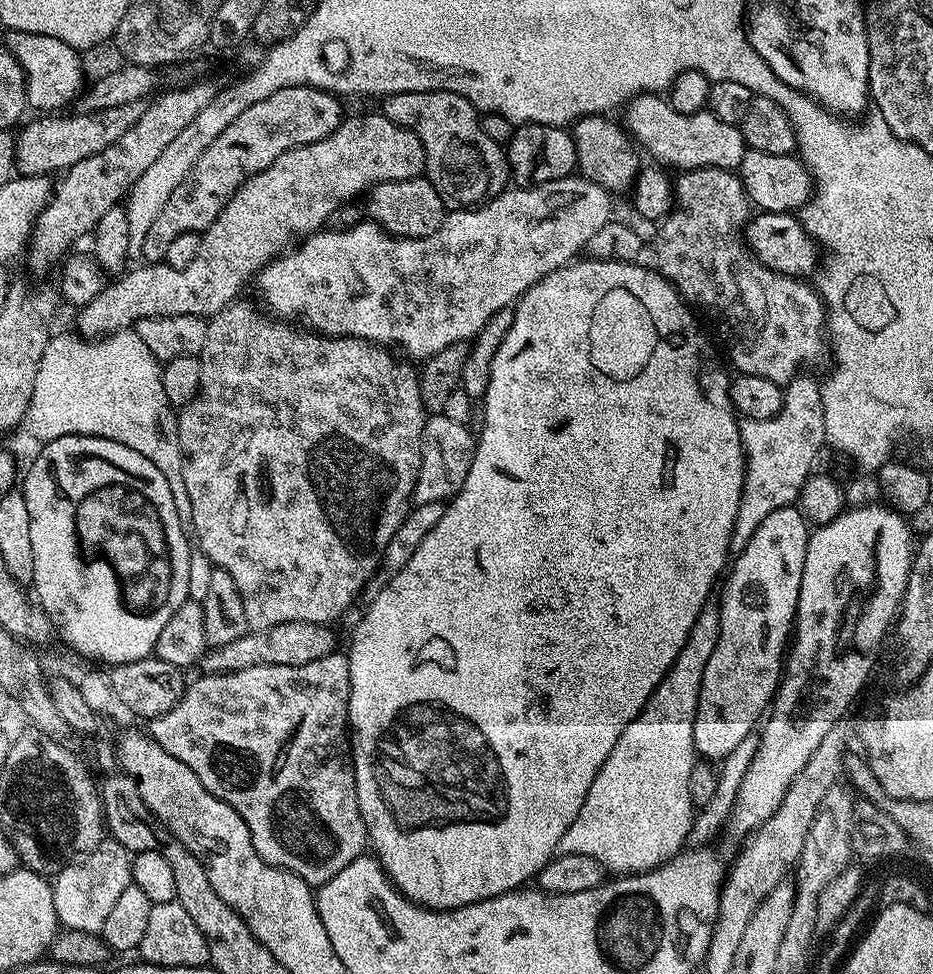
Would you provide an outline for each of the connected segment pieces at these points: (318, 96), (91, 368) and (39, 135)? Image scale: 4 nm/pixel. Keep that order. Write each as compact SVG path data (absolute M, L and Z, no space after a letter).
M301 86L278 90L270 94L270 98L262 98L262 102L254 102L254 106L242 110L242 114L238 114L238 118L206 146L186 178L174 186L174 194L170 194L166 206L162 206L162 214L154 218L142 241L143 259L150 264L161 263L170 242L174 242L178 234L206 231L214 218L222 214L226 202L230 202L232 195L254 173L266 170L266 166L286 150L326 138L345 119L346 112L340 109L340 103L339 95L323 92L321 88Z
M134 330L110 332L92 339L71 335L53 335L49 339L42 362L38 362L38 378L34 378L34 394L30 394L30 406L22 421L23 427L28 427L29 434L39 442L63 436L97 436L130 446L130 450L138 450L142 458L150 458L150 462L162 470L162 478L170 482L170 494L174 494L174 510L178 510L180 524L186 530L191 529L190 494L186 494L184 455L180 453L176 429L178 416L166 398L166 390L162 390L161 361L152 357Z
M127 104L114 106L108 110L98 110L90 114L44 114L40 120L32 120L16 136L15 171L22 176L42 176L45 174L63 173L70 166L82 162L82 158L90 158L90 154L98 154L98 150L106 150L110 142L118 142L134 122L138 122L141 105Z

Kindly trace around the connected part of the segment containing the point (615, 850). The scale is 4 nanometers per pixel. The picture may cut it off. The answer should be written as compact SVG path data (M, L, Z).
M709 602L698 614L686 646L682 646L678 658L670 666L654 694L650 694L638 718L634 718L634 722L630 722L630 726L622 730L622 738L614 742L614 750L610 750L606 762L602 762L586 794L586 802L582 802L582 808L578 810L578 818L574 818L570 830L562 834L559 855L586 854L612 874L650 872L661 864L667 864L673 856L680 855L688 843L690 826L694 819L690 798L690 770L696 756L694 718L698 694L702 686L704 667L706 662L710 662L710 654L714 654L714 646L718 642L719 629L719 603Z

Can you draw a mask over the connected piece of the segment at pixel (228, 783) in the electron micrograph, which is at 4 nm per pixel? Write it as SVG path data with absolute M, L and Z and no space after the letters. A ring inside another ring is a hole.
M337 650L331 652L326 658L318 658L314 662L306 662L306 666L278 666L278 665L258 665L251 666L249 669L238 670L237 672L200 674L196 681L189 683L185 687L183 696L170 710L166 710L166 714L156 716L151 720L146 728L147 735L152 737L154 742L158 742L158 746L162 746L162 750L166 750L166 754L174 754L174 758L178 758L178 762L186 762L186 766L190 766L190 770L194 770L194 774L198 774L198 782L202 782L202 786L206 786L206 790L210 790L210 794L217 796L222 802L226 802L236 813L242 818L242 822L246 822L246 826L250 830L250 838L254 842L254 850L258 850L258 854L266 863L273 864L279 868L285 868L287 872L293 872L295 876L300 876L307 884L319 886L330 882L330 878L334 878L334 874L338 874L338 870L346 870L346 866L350 866L350 862L354 862L357 858L365 855L366 849L369 847L370 841L368 831L362 822L362 814L358 810L358 794L356 793L356 766L352 763L352 746L350 743L350 725L348 723L348 703L350 702L350 666L348 665L347 655L343 651Z

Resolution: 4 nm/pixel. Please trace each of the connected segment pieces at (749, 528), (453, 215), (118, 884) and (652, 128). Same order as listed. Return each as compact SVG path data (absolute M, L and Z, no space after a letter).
M797 374L792 381L783 385L784 401L782 410L774 414L774 418L765 420L740 420L740 444L744 447L744 485L742 498L738 506L738 516L734 518L730 549L733 553L740 552L754 538L754 530L774 510L782 510L795 505L800 499L800 491L816 467L816 459L820 451L826 448L826 418L822 410L821 381L812 376Z
M573 174L561 180L539 184L533 188L512 186L501 192L499 196L491 197L479 206L472 206L467 210L449 211L445 215L444 221L438 226L438 230L434 230L434 234L422 238L397 238L384 231L379 224L371 222L356 224L353 228L342 229L341 232L321 230L303 237L291 250L285 251L275 260L271 260L256 277L254 288L260 291L261 298L268 303L273 317L284 318L280 316L292 316L297 312L308 323L305 325L313 332L319 332L326 336L354 336L357 340L367 340L377 346L397 344L406 355L413 356L413 358L408 358L413 361L417 360L416 362L423 362L452 343L471 341L482 330L482 326L486 326L486 318L490 318L490 314L515 305L516 301L524 293L529 292L543 276L573 263L581 255L582 250L587 249L590 238L594 238L594 233L602 230L602 226L606 226L613 219L611 199L613 200L613 197L608 189L603 188L601 184L595 184L585 180L579 174Z
M105 838L92 852L67 863L51 881L54 910L65 929L100 933L106 917L126 886L132 883L132 856L117 840Z
M641 94L629 100L623 112L622 124L629 137L656 159L653 161L669 169L739 169L746 151L740 129L737 125L722 122L722 118L714 118L714 114L710 111L680 114L663 95Z

